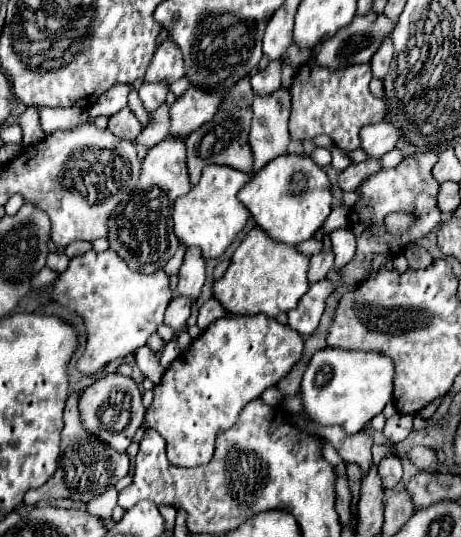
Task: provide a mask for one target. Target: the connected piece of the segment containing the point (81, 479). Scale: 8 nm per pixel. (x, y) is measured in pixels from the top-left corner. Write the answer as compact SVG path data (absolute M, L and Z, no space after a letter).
M70 394L64 408L64 428L62 428L62 454L58 460L58 470L54 476L40 488L28 490L24 496L26 504L38 504L40 500L56 500L70 498L76 502L88 502L102 494L106 488L114 486L122 476L128 474L130 460L126 452L116 452L106 442L86 434L82 424L78 424L78 398L80 394Z

